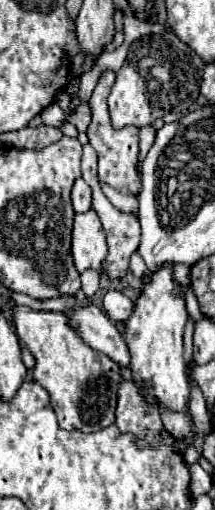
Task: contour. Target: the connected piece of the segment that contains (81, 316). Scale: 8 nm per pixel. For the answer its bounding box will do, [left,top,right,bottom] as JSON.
[66,308,130,366]

